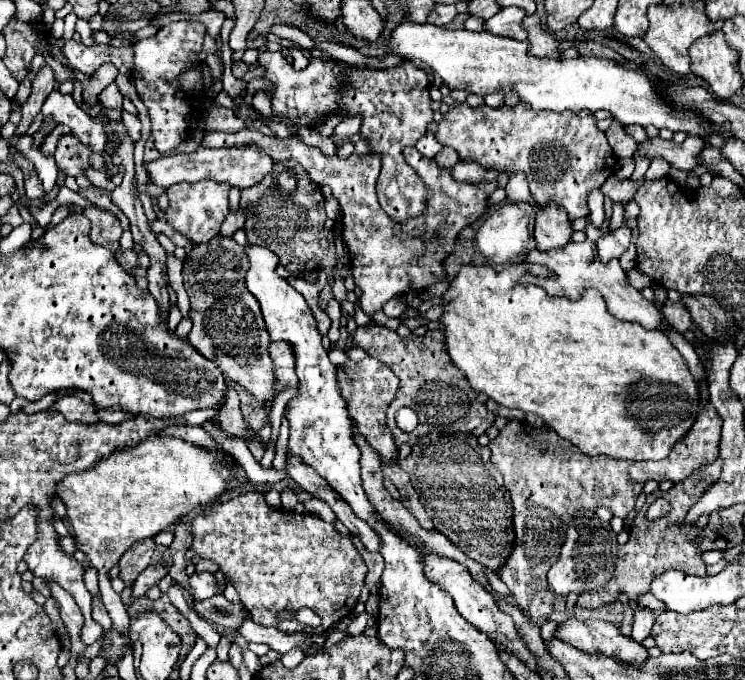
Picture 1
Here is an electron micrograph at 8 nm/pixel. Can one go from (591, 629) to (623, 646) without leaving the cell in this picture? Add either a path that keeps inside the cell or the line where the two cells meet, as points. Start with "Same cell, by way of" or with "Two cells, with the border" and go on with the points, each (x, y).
Same cell, by way of (613, 645)

